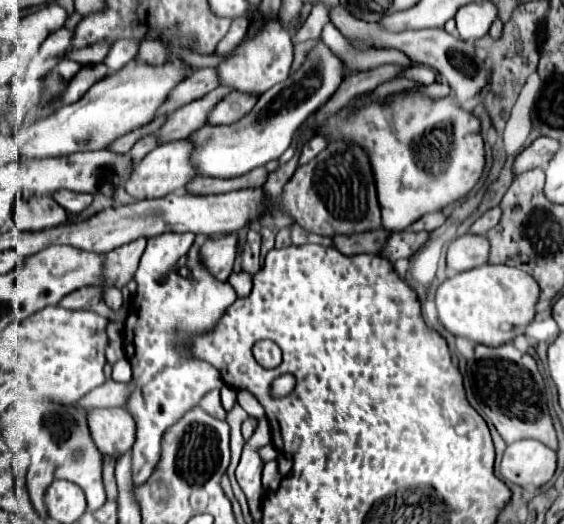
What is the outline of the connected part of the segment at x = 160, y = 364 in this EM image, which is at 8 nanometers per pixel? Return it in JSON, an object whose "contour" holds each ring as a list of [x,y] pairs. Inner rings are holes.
{"contour":[[[194,243],[190,247],[190,253],[188,253],[190,277],[186,277],[186,279],[178,275],[176,281],[160,283],[160,281],[140,281],[140,277],[134,277],[138,289],[136,289],[134,299],[132,299],[130,315],[128,315],[126,327],[124,327],[124,345],[126,345],[126,357],[132,365],[132,381],[130,381],[132,393],[126,399],[126,409],[136,423],[136,443],[132,447],[132,481],[136,485],[142,485],[150,477],[150,473],[154,471],[154,465],[158,463],[158,457],[160,457],[160,439],[162,439],[164,431],[168,427],[172,427],[194,405],[198,405],[200,395],[208,393],[210,389],[220,389],[224,385],[218,369],[214,369],[212,365],[206,365],[204,361],[186,361],[184,357],[180,357],[174,351],[174,345],[180,339],[186,339],[188,335],[198,335],[202,331],[212,329],[216,325],[216,321],[222,317],[222,313],[238,297],[234,287],[228,281],[224,283],[224,281],[218,281],[216,277],[212,277],[212,273],[200,261],[198,249],[200,249],[198,243]],[[198,383],[204,383],[204,389],[198,389]]]}

